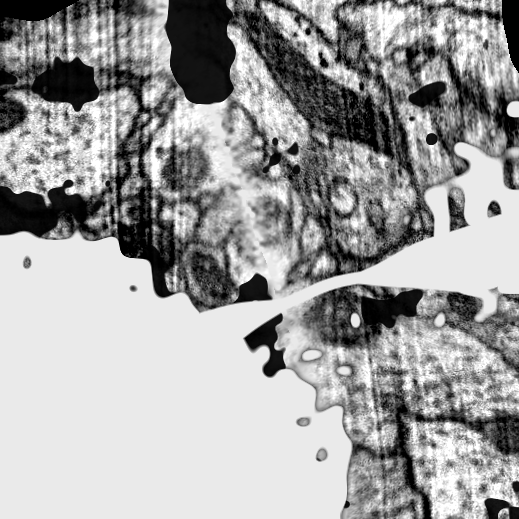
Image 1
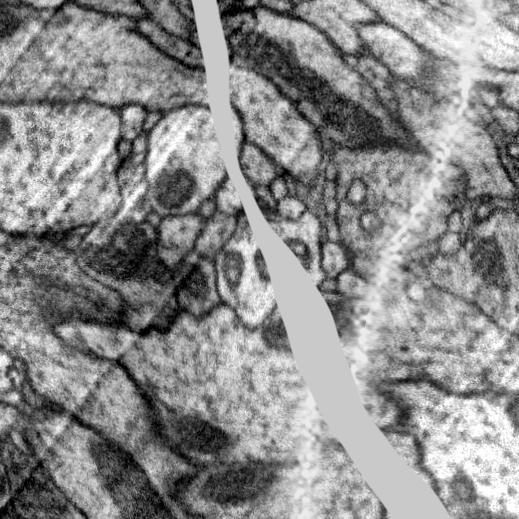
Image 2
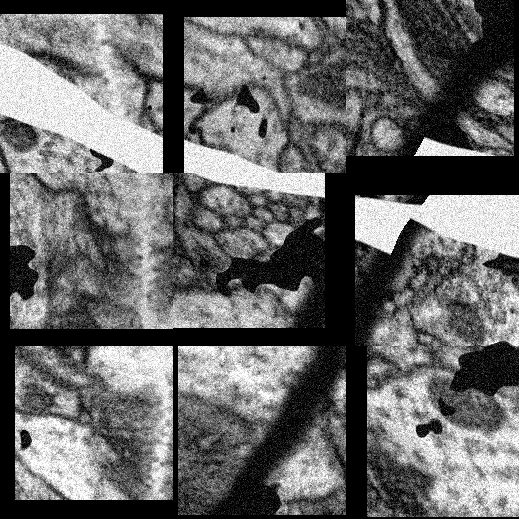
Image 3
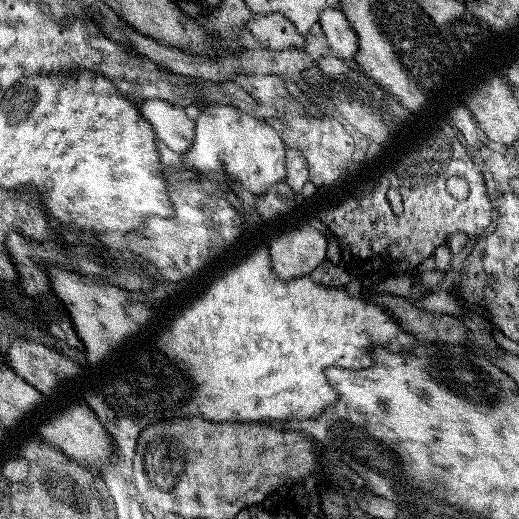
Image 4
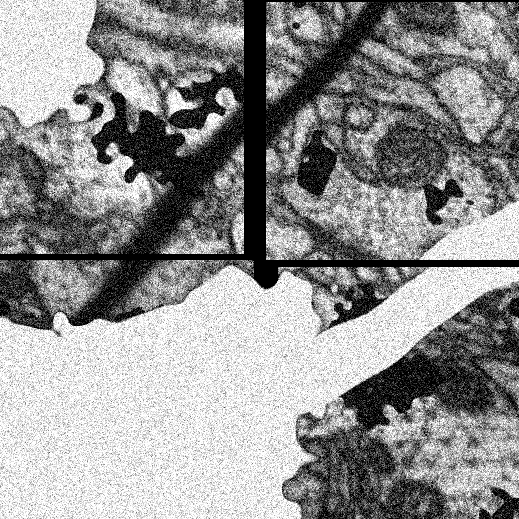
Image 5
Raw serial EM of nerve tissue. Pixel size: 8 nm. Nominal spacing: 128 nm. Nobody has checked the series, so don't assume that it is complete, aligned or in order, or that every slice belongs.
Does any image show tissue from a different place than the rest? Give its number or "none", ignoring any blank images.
none

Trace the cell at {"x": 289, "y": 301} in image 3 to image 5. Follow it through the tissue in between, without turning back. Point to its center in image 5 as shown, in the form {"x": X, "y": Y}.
{"x": 279, "y": 244}

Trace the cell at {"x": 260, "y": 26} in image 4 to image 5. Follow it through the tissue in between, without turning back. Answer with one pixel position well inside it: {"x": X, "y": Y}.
{"x": 307, "y": 24}

